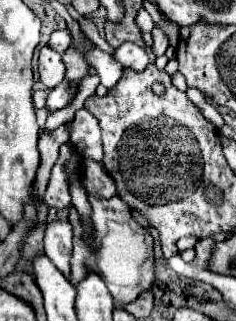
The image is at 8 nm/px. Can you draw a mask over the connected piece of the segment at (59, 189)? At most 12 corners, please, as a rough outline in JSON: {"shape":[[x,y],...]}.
{"shape":[[69,142],[59,148],[51,170],[45,202],[51,208],[71,204],[65,164],[73,158]]}

